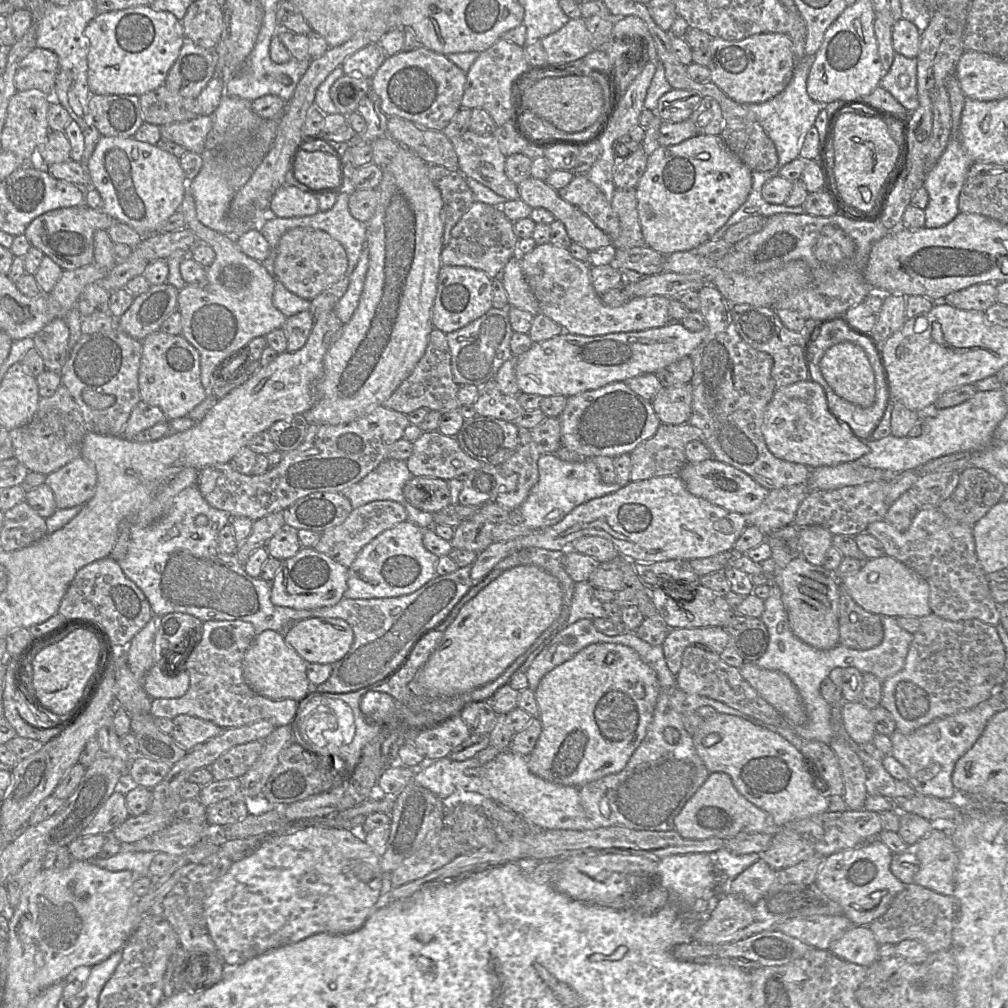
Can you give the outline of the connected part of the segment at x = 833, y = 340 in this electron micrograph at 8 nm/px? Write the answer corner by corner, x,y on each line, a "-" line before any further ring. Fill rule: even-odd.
832,322
822,328
819,337
811,346
811,349
818,349
818,354
811,363
818,365
830,347
846,341
860,346
865,351
874,373
881,376
878,357
872,344
866,338
851,332
841,322

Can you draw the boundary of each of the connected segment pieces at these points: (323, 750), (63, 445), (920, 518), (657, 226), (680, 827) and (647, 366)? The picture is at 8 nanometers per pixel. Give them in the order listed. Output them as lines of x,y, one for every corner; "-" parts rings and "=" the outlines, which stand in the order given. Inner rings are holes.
369,686
341,694
318,693
317,697
305,703
295,714
290,724
293,741
318,756
337,757
343,764
344,779
347,779
359,763
363,748
381,732
379,724
367,718
360,708
362,698
373,688
=
63,385
51,397
40,398
38,410
31,422
9,431
14,458
29,472
38,472
45,476
81,456
86,434
80,409
=
939,507
920,508
906,531
898,531
885,520
872,522
866,532
874,536
883,546
885,554
916,571
929,584
929,606
932,612
950,621
979,619
994,627
1000,623
999,604
990,593
990,583
978,561
972,526
946,517
=
697,135
676,145
659,146
648,156
646,171
636,187
639,220
645,239
645,245
664,256
669,256
675,252
688,252
695,250
703,243
710,241
711,237
726,224
729,218
746,202
751,189
752,171
727,146
720,135
=
711,772
696,793
685,803
674,818
675,830
684,838
704,840
711,837
728,839
740,833
768,833
778,830
771,817
749,802
733,785
724,772
=
681,322
645,331
583,336
570,333
553,337
533,346
517,360
516,382
521,393
541,397
573,396
596,390
613,382
656,374
664,367
689,357
708,335
708,328
691,332

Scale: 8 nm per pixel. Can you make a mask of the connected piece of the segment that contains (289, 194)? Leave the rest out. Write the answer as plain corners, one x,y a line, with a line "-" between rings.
292,185
279,188
271,198
269,208
275,217
292,218
314,215
319,211
318,198

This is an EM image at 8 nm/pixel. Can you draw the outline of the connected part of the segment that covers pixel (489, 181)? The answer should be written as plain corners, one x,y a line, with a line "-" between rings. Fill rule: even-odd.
466,130
462,135
449,139
458,157
459,171
504,197
507,201
520,198
518,185
505,173
506,156
501,152
498,141
493,135
479,135

